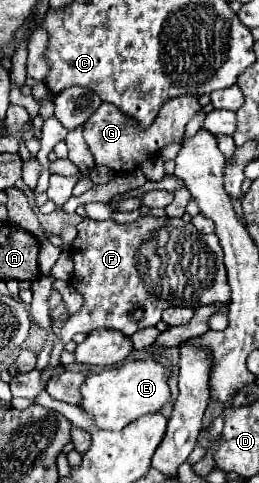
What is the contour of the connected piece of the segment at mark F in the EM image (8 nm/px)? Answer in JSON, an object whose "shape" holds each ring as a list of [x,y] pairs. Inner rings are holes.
{"shape":[[[145,216],[131,224],[117,224],[113,220],[97,222],[91,218],[83,218],[83,222],[77,224],[77,232],[79,234],[71,246],[71,258],[75,262],[71,284],[75,290],[83,294],[85,302],[83,308],[63,324],[61,328],[63,344],[69,342],[77,332],[89,334],[97,328],[111,328],[131,336],[141,328],[155,326],[161,320],[161,312],[169,306],[199,308],[205,304],[231,300],[219,238],[215,234],[201,234],[191,222],[163,216],[163,246],[161,246],[161,236],[155,230],[155,222]]]}

